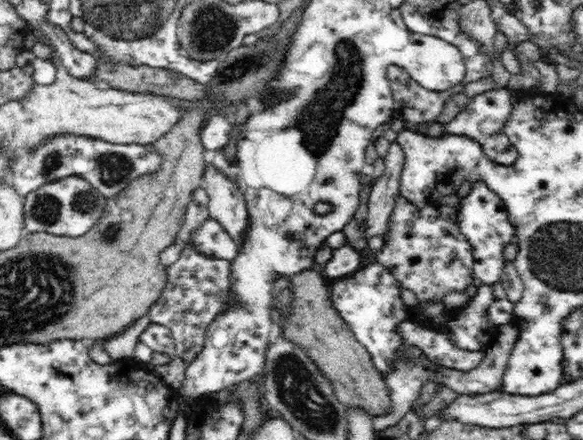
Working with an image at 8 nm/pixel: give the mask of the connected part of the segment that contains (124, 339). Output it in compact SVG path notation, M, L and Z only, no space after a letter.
M149 314L135 320L127 329L117 336L103 340L102 348L114 360L122 360L133 356L135 342L142 336L142 332L152 324Z

